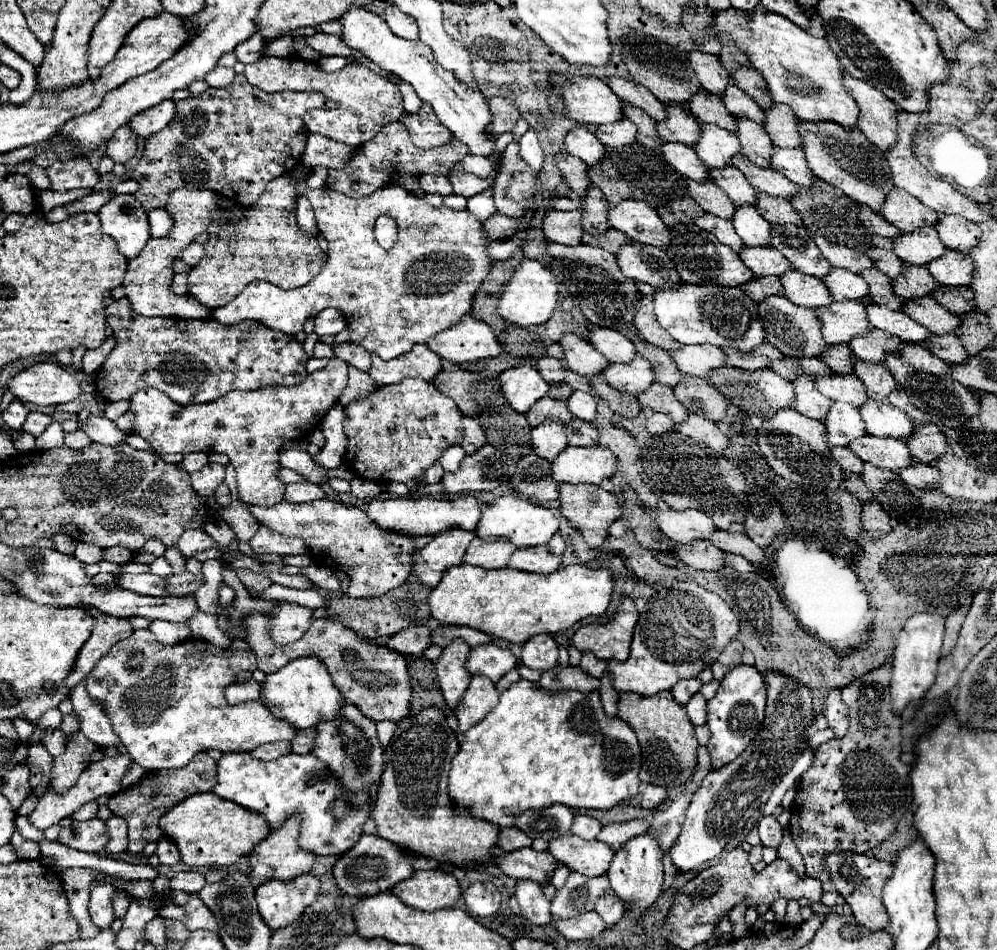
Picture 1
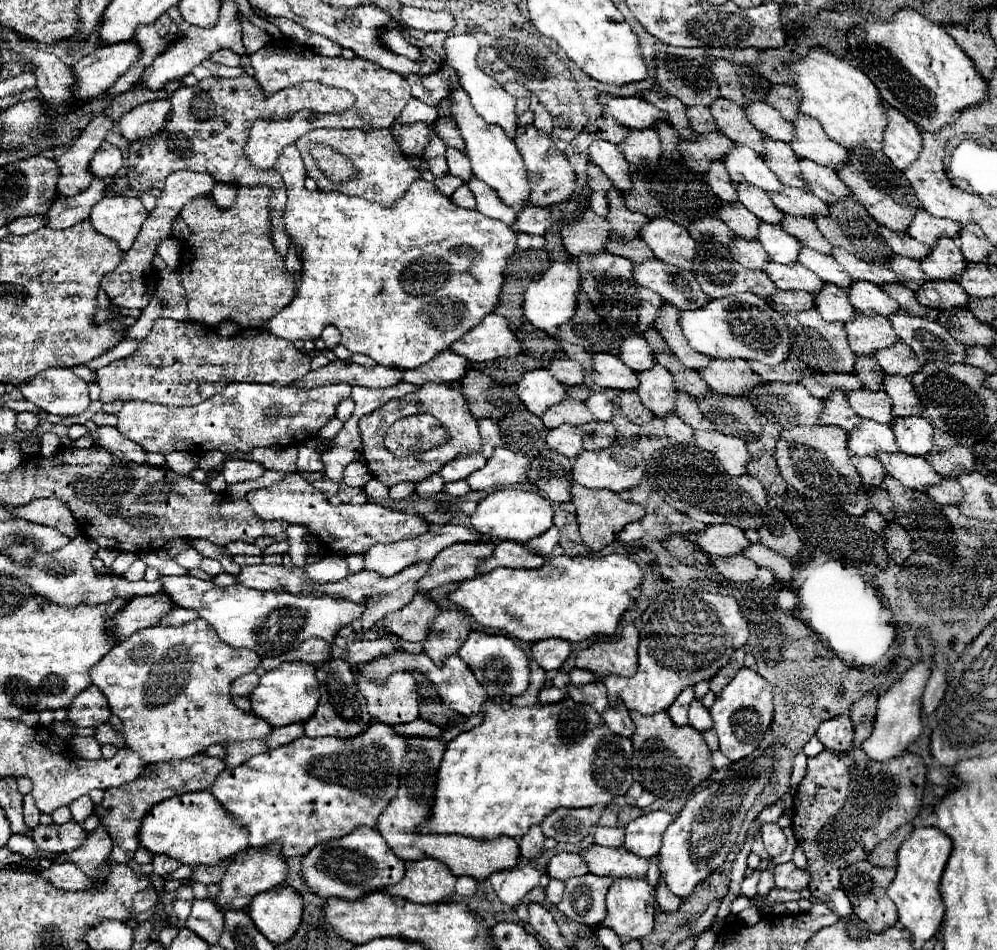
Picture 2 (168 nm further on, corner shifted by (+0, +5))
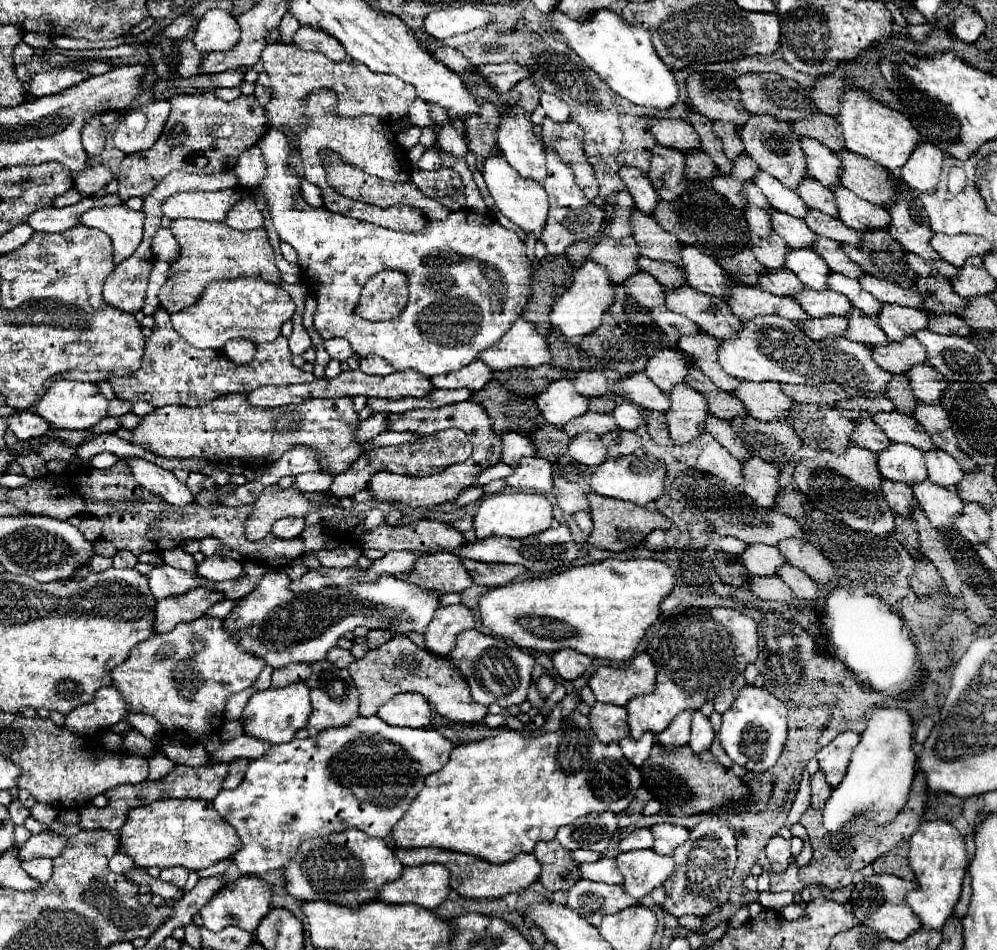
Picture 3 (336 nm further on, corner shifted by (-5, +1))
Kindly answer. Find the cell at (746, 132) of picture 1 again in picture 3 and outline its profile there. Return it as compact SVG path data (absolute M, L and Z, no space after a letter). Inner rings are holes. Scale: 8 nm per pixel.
M806 178L800 188L796 190L796 194L806 202L808 208L812 210L820 210L828 216L838 218L836 214L836 204L832 202L832 190L824 188L820 182L816 182L814 178Z

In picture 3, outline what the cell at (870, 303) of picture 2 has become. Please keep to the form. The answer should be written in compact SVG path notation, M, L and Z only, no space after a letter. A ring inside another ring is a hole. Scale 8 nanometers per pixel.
M884 304L878 316L878 324L886 332L890 342L902 342L916 330L928 328L928 314L918 308Z

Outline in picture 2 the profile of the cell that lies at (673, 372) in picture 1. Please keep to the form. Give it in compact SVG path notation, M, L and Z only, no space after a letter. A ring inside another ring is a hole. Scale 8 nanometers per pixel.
M679 370L679 372L673 372L673 382L675 382L675 388L677 390L683 390L691 396L701 396L709 390L707 382L703 382L703 378L699 376L699 372L695 370Z

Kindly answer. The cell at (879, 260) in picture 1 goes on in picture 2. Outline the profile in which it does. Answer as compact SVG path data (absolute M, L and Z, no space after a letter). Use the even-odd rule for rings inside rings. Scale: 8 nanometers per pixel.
M893 254L893 258L889 260L889 268L897 274L899 282L911 290L919 290L921 284L927 280L923 270L919 268L919 262L913 258L903 258L899 254Z

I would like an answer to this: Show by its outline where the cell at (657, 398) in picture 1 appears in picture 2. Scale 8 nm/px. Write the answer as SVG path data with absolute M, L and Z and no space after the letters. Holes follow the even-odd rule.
M681 390L675 392L675 416L679 416L691 428L697 428L697 430L713 430L711 422L697 408L695 398L691 398L687 392L681 392Z

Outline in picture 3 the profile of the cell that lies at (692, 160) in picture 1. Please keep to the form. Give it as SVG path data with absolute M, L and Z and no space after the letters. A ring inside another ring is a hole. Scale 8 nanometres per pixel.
M752 182L746 184L744 196L748 200L748 208L744 214L746 214L750 230L756 236L766 238L772 232L772 206L770 206L770 202L764 198L760 188Z

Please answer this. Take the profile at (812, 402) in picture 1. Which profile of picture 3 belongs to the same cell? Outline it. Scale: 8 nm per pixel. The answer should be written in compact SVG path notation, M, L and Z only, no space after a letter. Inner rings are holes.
M864 414L860 420L856 420L856 432L852 434L852 444L872 450L872 452L880 452L884 450L884 446L888 446L888 436L874 424L874 420Z

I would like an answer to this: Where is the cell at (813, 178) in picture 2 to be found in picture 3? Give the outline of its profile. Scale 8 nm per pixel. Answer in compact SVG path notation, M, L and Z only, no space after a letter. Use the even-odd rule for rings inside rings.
M838 186L832 190L836 196L836 206L840 212L840 220L850 226L856 232L864 232L864 230L886 230L888 222L890 222L890 214L888 210L874 206L870 202L864 202L862 198L858 198L856 194L852 194L848 188Z

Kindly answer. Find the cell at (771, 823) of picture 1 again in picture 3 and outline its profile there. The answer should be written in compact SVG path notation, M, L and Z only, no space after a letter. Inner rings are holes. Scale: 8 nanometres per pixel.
M774 836L770 838L768 846L766 846L766 858L770 862L770 868L774 872L784 872L790 864L790 840L782 838L782 836Z

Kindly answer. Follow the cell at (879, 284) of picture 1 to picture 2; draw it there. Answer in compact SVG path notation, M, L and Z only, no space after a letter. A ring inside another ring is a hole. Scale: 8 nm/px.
M881 284L881 288L899 302L901 310L911 314L911 316L923 316L923 318L929 318L929 320L937 320L937 310L935 308L925 308L921 306L919 302L915 302L915 296L911 290L907 290L905 286L901 284Z

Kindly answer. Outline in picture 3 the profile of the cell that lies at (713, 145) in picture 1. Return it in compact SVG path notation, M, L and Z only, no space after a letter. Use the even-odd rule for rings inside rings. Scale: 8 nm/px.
M760 172L754 178L754 184L764 192L764 196L770 200L770 204L776 210L780 210L784 214L790 214L794 218L806 218L808 206L804 206L804 200L798 198L798 194L794 190L788 190L782 182L772 178L770 174Z

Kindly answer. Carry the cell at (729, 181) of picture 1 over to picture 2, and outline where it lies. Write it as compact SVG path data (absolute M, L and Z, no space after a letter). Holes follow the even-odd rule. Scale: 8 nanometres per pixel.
M747 182L735 184L737 186L737 194L739 194L739 202L753 212L757 218L771 222L771 224L779 224L781 222L781 212L775 208L775 204L769 200L767 192L759 190L757 186L747 186Z

